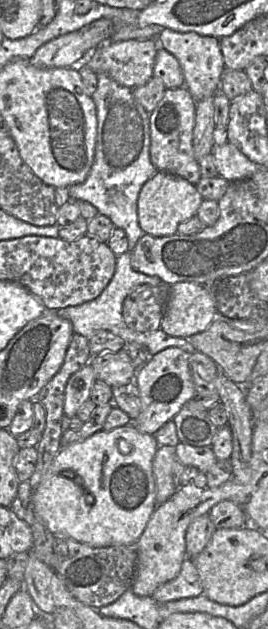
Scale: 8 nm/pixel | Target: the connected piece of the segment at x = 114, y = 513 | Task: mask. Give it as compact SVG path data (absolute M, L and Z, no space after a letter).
M133 423L110 431L102 429L81 442L61 447L41 482L32 492L29 508L35 517L40 519L54 536L72 538L92 547L135 544L145 530L151 515L157 507L156 485L152 462L158 447L159 444L153 435L140 432Z

